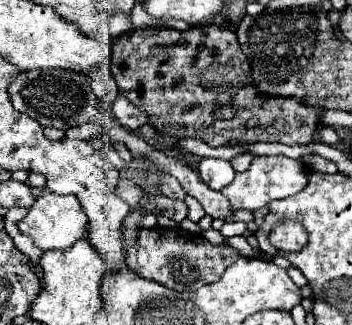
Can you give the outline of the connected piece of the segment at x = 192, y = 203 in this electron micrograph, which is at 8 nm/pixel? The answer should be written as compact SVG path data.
M186 197L186 205L188 205L188 219L190 219L190 221L198 223L198 221L206 215L206 213L204 213L204 209L202 209L202 205L200 205L196 199Z

